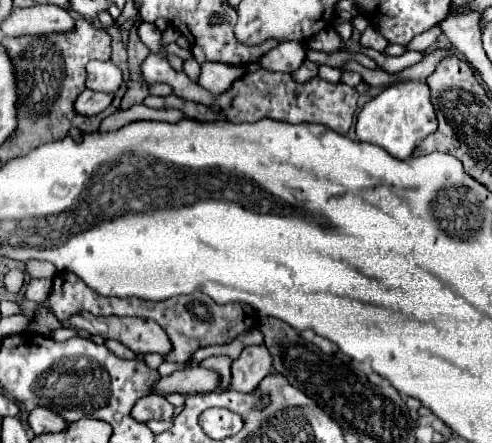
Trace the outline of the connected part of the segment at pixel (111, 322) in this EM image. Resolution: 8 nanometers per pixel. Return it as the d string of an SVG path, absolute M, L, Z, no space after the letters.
M76 314L70 318L70 326L86 330L90 334L100 334L104 338L118 340L136 354L156 352L160 356L166 356L172 350L166 332L152 320Z

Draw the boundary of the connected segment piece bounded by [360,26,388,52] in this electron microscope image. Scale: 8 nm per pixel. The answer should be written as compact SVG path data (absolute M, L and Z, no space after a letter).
M372 26L366 28L366 32L360 38L360 44L364 48L374 48L374 50L380 50L380 52L388 46L388 42L384 38L380 38L380 36L376 36L376 32L372 32Z

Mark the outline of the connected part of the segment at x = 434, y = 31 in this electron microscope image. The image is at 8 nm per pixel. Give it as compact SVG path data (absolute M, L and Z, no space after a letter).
M430 28L428 32L424 32L424 34L420 34L420 36L416 36L408 46L406 46L406 50L418 50L418 52L426 52L434 42L436 42L436 38L442 34L442 30L440 28Z

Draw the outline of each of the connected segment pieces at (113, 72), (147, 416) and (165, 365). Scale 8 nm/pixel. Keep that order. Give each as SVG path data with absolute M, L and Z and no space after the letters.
M90 62L88 64L88 78L86 88L96 92L116 92L122 84L122 70L114 62Z
M150 394L142 400L136 402L132 416L140 422L148 422L148 420L172 420L174 418L174 406L158 394Z
M164 361L159 367L158 372L161 376L167 376L172 374L174 371L182 370L184 368L189 368L191 366L191 361L186 361L183 363L170 363Z

